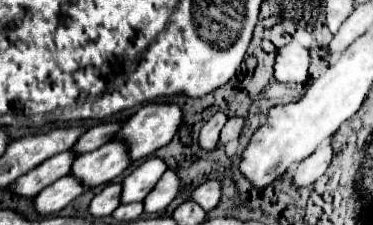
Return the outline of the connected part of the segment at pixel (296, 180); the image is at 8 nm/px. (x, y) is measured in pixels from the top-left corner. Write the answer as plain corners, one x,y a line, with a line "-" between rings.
323,142
309,158
305,158
299,166
295,166
295,170
291,172
291,184
295,188
311,186
327,170
329,162
331,162
331,146
329,142

